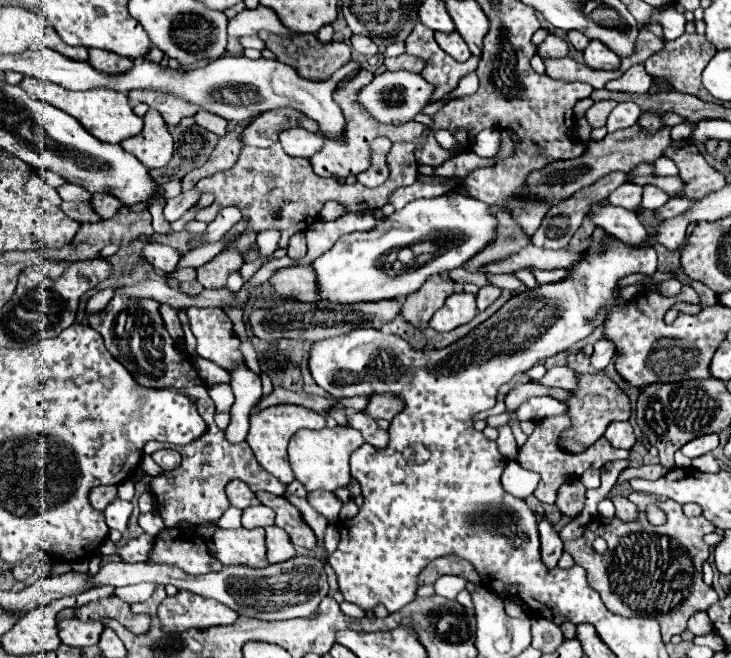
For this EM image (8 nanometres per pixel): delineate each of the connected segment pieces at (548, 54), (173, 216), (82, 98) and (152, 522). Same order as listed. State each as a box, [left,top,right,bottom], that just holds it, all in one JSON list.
[[537,34,569,58],[163,190,201,222],[21,78,143,144],[139,512,165,536]]

